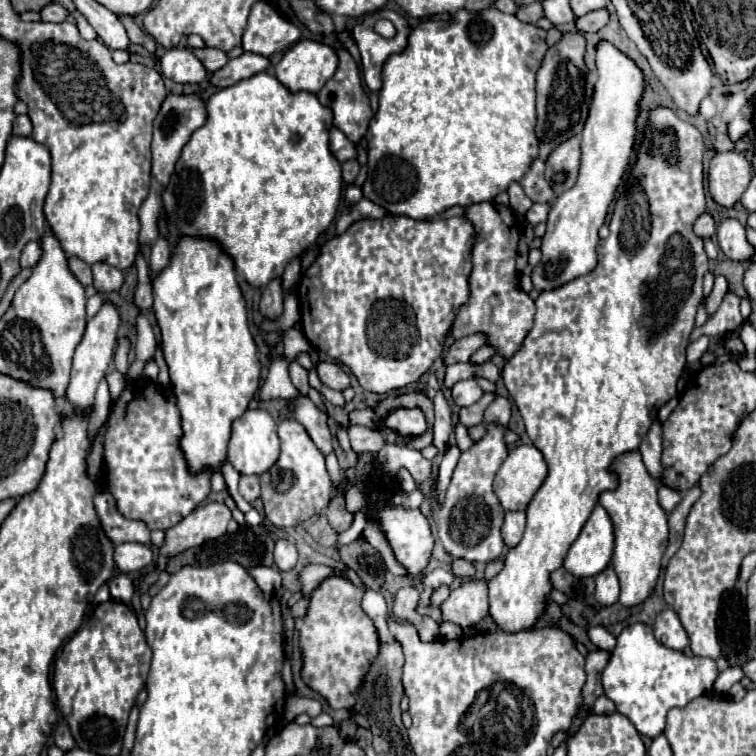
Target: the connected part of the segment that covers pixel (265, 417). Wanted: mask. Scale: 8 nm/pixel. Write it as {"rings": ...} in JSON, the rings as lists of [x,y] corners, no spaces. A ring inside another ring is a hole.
{"rings":[[[246,410],[232,424],[232,438],[228,442],[228,460],[240,474],[264,474],[280,456],[280,440],[276,434],[276,422],[272,416],[262,410]]]}

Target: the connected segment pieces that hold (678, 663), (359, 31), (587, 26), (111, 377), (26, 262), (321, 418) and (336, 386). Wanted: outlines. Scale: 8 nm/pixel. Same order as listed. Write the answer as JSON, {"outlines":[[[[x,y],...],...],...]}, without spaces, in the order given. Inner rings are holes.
{"outlines":[[[[630,624],[616,638],[616,648],[610,652],[608,666],[602,672],[606,696],[616,704],[616,710],[630,718],[642,736],[656,738],[664,732],[666,712],[674,706],[686,706],[694,698],[708,692],[718,678],[718,668],[712,658],[684,656],[678,650],[662,646],[648,624]]],[[[378,10],[372,12],[364,18],[362,24],[356,24],[352,30],[352,36],[356,40],[356,46],[360,50],[360,58],[362,58],[362,68],[364,68],[364,84],[370,92],[378,92],[382,86],[382,64],[386,62],[386,58],[390,54],[402,52],[406,46],[410,34],[410,26],[406,22],[406,18],[398,12],[392,10]],[[386,18],[394,24],[396,28],[396,36],[394,38],[382,38],[380,34],[374,32],[374,24]]],[[[600,8],[600,10],[594,10],[594,12],[588,12],[586,16],[582,18],[576,18],[576,26],[580,32],[598,32],[602,30],[610,20],[610,14],[606,8]]],[[[114,370],[114,372],[106,374],[106,380],[108,380],[108,386],[110,386],[110,396],[112,396],[112,400],[116,400],[126,386],[126,378],[118,370]]],[[[28,242],[28,244],[24,246],[24,250],[22,250],[20,266],[22,266],[22,268],[32,268],[32,266],[36,266],[36,262],[40,260],[40,254],[42,254],[40,244],[38,244],[38,242]]],[[[302,394],[290,400],[290,408],[292,408],[294,420],[298,420],[306,428],[306,432],[310,434],[314,444],[322,450],[322,454],[330,454],[332,434],[328,428],[328,414],[320,410],[308,396],[302,396]]],[[[320,362],[318,366],[318,374],[320,374],[320,380],[332,388],[332,390],[346,390],[350,386],[350,378],[348,374],[338,366],[338,364],[332,364],[332,362]]]]}

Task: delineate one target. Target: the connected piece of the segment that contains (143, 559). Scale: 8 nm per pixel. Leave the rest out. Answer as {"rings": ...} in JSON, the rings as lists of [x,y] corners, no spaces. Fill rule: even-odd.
{"rings":[[[144,544],[114,546],[114,564],[124,574],[136,574],[152,564],[152,550]]]}

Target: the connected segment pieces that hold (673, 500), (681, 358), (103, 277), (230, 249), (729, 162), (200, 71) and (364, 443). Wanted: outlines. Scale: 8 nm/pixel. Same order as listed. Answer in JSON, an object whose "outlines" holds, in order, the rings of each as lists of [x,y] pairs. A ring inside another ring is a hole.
{"outlines":[[[[660,486],[658,488],[658,502],[666,512],[672,512],[676,508],[676,504],[680,502],[680,494],[676,490],[670,490],[668,486]]],[[[666,106],[652,108],[648,122],[650,139],[645,137],[638,147],[640,153],[628,180],[630,188],[641,189],[648,200],[644,194],[636,192],[626,200],[626,190],[620,194],[608,224],[610,236],[598,243],[598,266],[590,274],[538,296],[534,326],[524,346],[506,362],[502,372],[504,384],[524,418],[530,440],[548,462],[548,476],[526,508],[526,532],[520,544],[508,552],[504,570],[488,582],[490,616],[504,632],[528,630],[542,616],[552,590],[550,572],[562,566],[568,548],[578,538],[598,496],[618,486],[618,476],[608,470],[610,464],[620,454],[640,446],[642,436],[652,426],[654,412],[676,396],[676,382],[686,364],[688,336],[694,330],[696,308],[702,302],[702,278],[708,270],[704,240],[692,230],[696,218],[706,207],[704,140],[690,122],[684,122]],[[620,222],[622,244],[640,246],[636,254],[620,246]]],[[[104,262],[94,264],[92,274],[94,274],[96,292],[118,292],[122,288],[124,274],[114,266],[108,266]]],[[[258,72],[246,80],[240,80],[228,88],[222,88],[214,92],[208,102],[206,102],[208,118],[202,128],[198,128],[190,142],[184,146],[180,160],[176,162],[176,172],[170,178],[168,188],[162,194],[164,200],[164,210],[166,216],[170,218],[170,224],[178,230],[178,236],[208,236],[220,240],[224,250],[234,258],[236,272],[252,286],[266,286],[272,278],[280,276],[284,272],[284,266],[294,258],[300,256],[308,246],[312,246],[318,238],[318,234],[328,228],[328,224],[334,220],[340,198],[342,198],[342,172],[340,172],[340,162],[332,156],[330,146],[328,146],[328,130],[332,128],[332,110],[328,106],[322,106],[316,98],[316,94],[300,90],[300,92],[290,92],[274,74],[268,72]]],[[[718,152],[710,160],[708,190],[720,206],[734,206],[752,180],[752,164],[740,152]]],[[[172,48],[160,58],[162,74],[178,84],[198,84],[206,78],[202,62],[188,48]]],[[[350,426],[348,434],[350,434],[350,442],[352,442],[354,452],[376,454],[386,444],[380,430],[372,430],[372,428],[364,428],[364,426]]]]}

